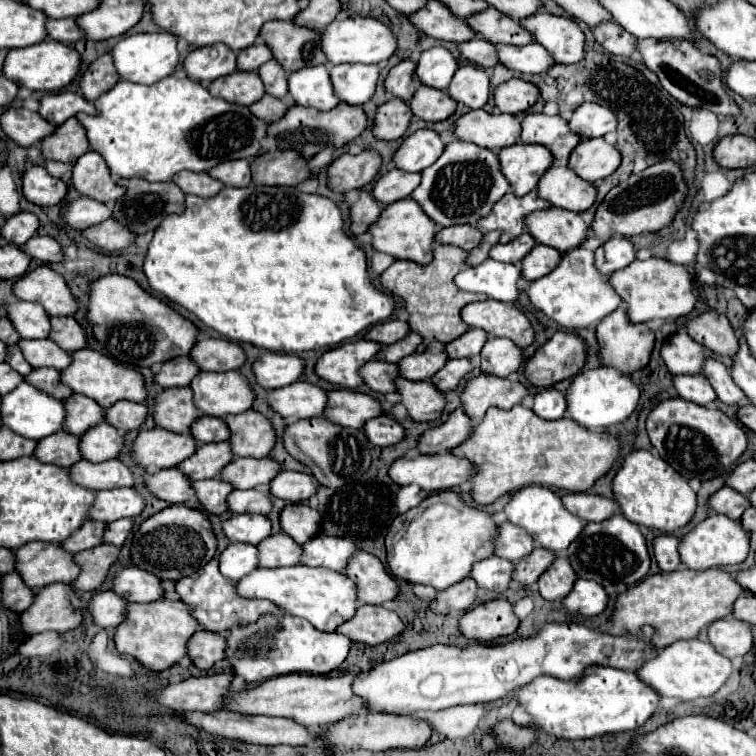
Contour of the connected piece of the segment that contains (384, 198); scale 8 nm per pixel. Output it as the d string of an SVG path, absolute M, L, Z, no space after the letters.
M391 169L389 173L381 175L381 179L377 181L371 193L381 205L389 205L389 203L409 197L419 185L419 181L421 181L421 173L407 173L407 171Z

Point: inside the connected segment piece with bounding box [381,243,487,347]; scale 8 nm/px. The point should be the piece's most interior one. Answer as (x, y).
(434, 302)

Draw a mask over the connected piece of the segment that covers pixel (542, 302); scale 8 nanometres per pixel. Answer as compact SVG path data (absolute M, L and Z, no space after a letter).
M585 247L565 253L563 261L549 275L533 281L533 285L527 289L527 295L539 311L543 311L549 319L557 321L565 329L597 325L623 303L615 289L611 289L609 277L595 269L595 253Z

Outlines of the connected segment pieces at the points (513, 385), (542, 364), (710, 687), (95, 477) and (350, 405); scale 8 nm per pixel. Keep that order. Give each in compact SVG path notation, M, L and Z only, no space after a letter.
M479 375L469 379L465 391L461 393L465 413L479 423L489 407L511 409L519 405L527 397L527 387L519 381L495 377L495 375Z
M557 331L525 365L525 377L537 387L573 379L587 361L587 343L571 331Z
M689 639L689 641L675 641L673 645L659 651L659 655L637 671L639 679L647 685L657 689L663 697L679 697L683 701L695 701L699 697L715 695L731 677L733 663L731 659L723 657L709 641Z
M81 459L79 463L71 467L71 477L75 483L95 489L95 491L135 485L135 477L131 469L119 459L103 461L103 463L91 463L87 459Z
M337 389L329 391L329 403L323 415L327 415L327 419L337 425L363 429L367 419L379 417L381 413L383 407L375 397L349 389Z

